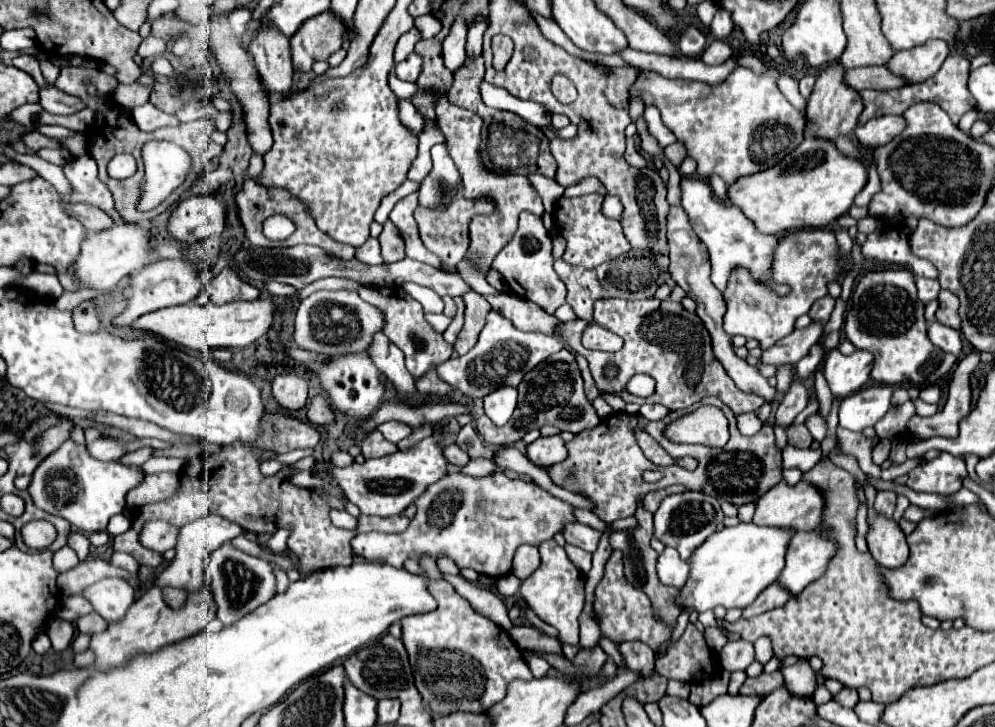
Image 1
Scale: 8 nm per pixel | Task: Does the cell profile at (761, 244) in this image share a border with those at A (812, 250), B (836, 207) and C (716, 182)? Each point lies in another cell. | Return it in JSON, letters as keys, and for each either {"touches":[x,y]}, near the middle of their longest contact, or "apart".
{"A":{"touches":[751,273]},"B":{"touches":[752,222]},"C":{"touches":[710,187]}}

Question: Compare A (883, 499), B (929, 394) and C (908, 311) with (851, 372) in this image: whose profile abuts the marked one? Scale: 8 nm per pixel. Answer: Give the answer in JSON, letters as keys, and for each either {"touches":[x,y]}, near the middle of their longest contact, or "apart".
{"A":"apart","B":"apart","C":{"touches":[873,360]}}

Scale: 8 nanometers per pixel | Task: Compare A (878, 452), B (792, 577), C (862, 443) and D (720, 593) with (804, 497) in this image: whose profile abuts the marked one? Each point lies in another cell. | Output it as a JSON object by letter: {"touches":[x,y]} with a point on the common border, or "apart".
{"A":"apart","B":{"touches":[805,531]},"C":"apart","D":{"touches":[772,526]}}

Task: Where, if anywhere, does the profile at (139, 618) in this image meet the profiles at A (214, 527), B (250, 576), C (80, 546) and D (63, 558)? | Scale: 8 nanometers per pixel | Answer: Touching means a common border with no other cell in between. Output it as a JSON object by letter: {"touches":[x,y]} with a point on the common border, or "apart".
{"A":{"touches":[198,590]},"B":{"touches":[213,598]},"C":"apart","D":"apart"}

